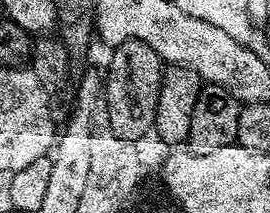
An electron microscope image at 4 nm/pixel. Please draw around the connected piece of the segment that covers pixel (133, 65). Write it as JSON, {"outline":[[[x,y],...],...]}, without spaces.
{"outline":[[[126,41],[114,46],[110,53],[107,73],[105,69],[105,104],[109,111],[109,123],[121,139],[138,142],[139,137],[152,132],[165,63],[157,51],[149,47],[149,43],[140,41]]]}

